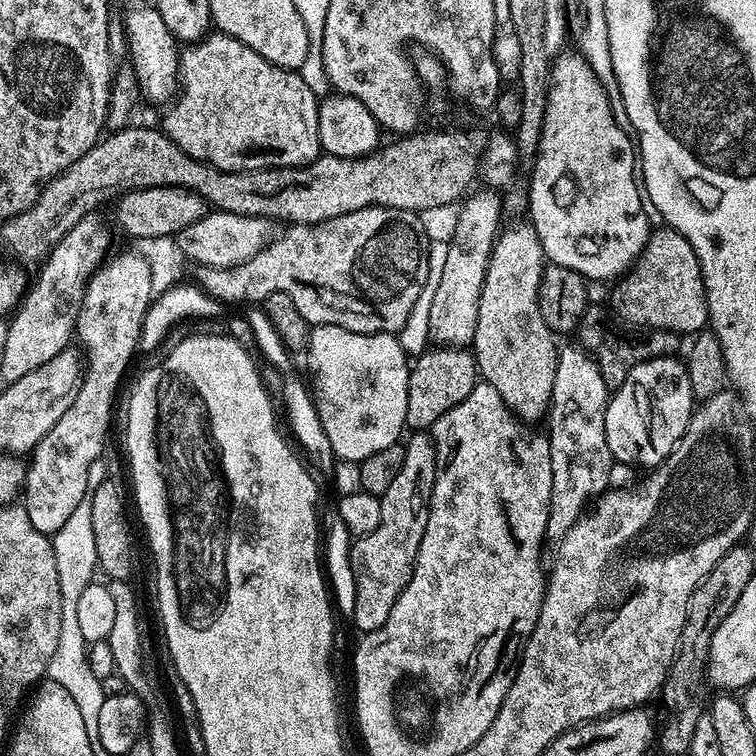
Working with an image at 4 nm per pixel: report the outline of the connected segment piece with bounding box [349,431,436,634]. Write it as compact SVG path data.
M413 431L404 444L402 470L390 482L390 490L380 497L382 518L370 534L357 536L351 541L350 566L354 574L354 610L350 617L356 623L357 633L373 632L390 618L394 602L406 590L418 558L418 546L422 546L422 534L426 530L428 500L436 477L436 443L427 431Z

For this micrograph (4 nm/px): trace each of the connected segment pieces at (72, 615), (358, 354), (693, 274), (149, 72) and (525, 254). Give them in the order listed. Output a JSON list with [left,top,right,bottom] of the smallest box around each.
[[47,498,106,746],[306,324,410,463],[612,226,709,334],[122,6,181,105],[471,226,557,422]]

